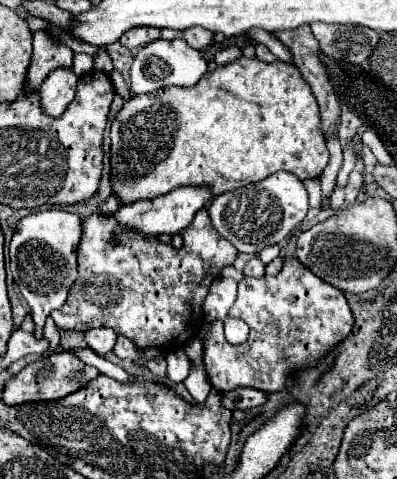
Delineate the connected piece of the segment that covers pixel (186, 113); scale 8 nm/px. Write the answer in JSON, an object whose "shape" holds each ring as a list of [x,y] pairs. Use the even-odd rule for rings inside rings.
{"shape":[[[240,57],[228,65],[220,65],[214,69],[214,73],[206,73],[194,87],[184,89],[184,87],[164,87],[162,91],[158,91],[160,95],[148,93],[148,95],[134,95],[130,97],[122,109],[118,111],[116,119],[110,125],[110,183],[112,183],[112,193],[120,199],[122,205],[130,205],[136,203],[138,199],[150,199],[150,195],[164,195],[176,187],[208,187],[212,191],[212,195],[220,195],[224,191],[234,191],[240,189],[248,183],[256,183],[262,181],[264,177],[278,173],[278,171],[288,171],[294,173],[298,179],[316,179],[322,175],[322,171],[328,165],[328,149],[326,149],[326,139],[324,133],[320,129],[320,109],[316,103],[316,97],[310,89],[310,85],[306,83],[306,79],[300,75],[300,71],[292,65],[292,63],[284,63],[284,61],[272,61],[272,63],[264,63],[260,59],[248,59],[248,57]]]}

